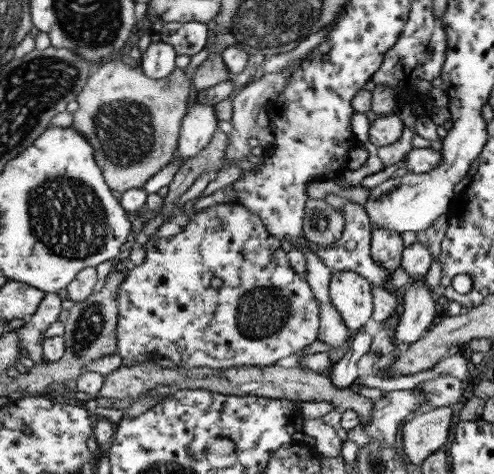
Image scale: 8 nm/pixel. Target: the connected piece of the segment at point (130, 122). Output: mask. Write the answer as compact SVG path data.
M119 57L100 66L90 77L89 85L78 95L79 109L74 113L72 126L87 136L96 148L99 164L111 187L122 193L134 188L142 188L158 172L162 172L166 165L176 158L176 151L180 150L184 120L191 108L194 79L188 78L186 68L178 70L166 78L152 78L143 68L132 68L126 57Z

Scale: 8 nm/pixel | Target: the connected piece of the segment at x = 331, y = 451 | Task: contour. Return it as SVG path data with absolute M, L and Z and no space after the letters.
M321 417L306 418L302 432L316 440L315 448L326 458L342 456L342 440L335 427L328 426Z

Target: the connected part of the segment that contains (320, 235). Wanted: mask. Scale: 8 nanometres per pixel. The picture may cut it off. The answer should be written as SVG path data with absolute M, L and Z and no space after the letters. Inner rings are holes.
M308 198L304 208L304 237L309 242L326 249L333 247L343 237L346 218L336 212L325 199Z

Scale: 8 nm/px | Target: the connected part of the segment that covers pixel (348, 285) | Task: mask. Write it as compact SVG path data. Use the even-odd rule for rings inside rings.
M336 271L332 276L331 302L351 332L364 327L373 314L372 287L366 277L354 271Z

